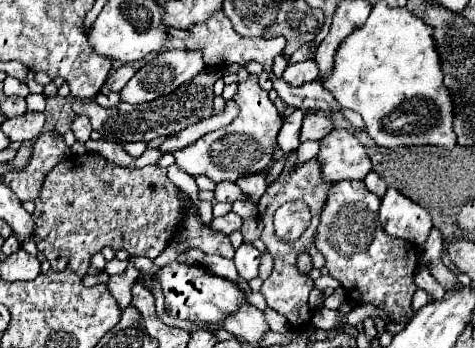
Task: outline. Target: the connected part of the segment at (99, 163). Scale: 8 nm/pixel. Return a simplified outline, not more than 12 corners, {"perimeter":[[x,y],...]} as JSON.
{"perimeter":[[71,154],[35,244],[85,276],[105,246],[155,258],[187,214],[167,168]]}

